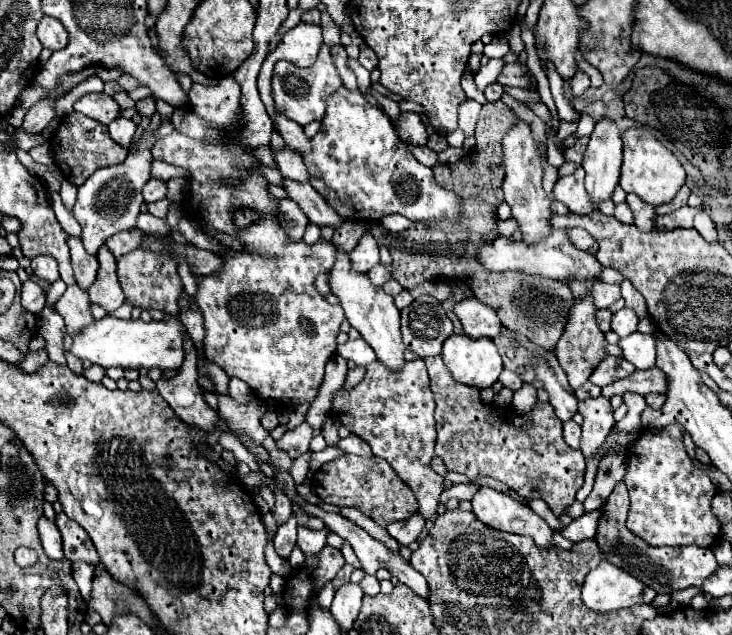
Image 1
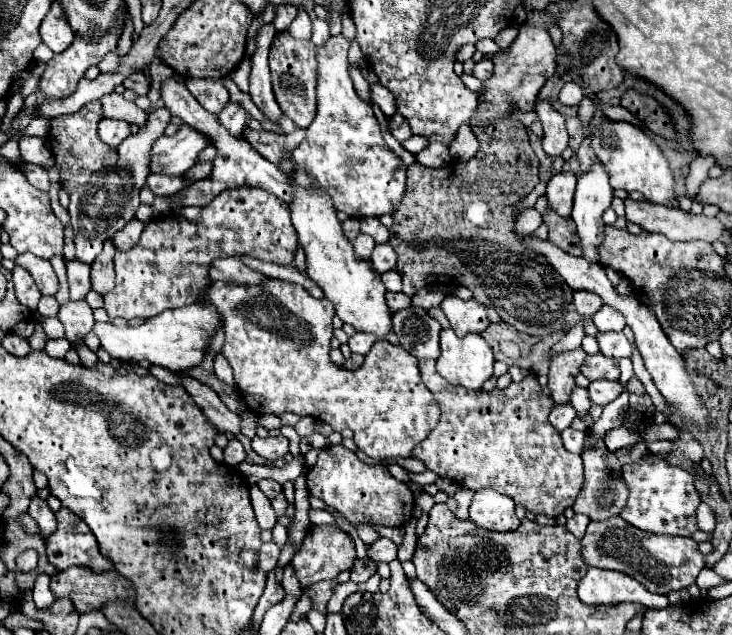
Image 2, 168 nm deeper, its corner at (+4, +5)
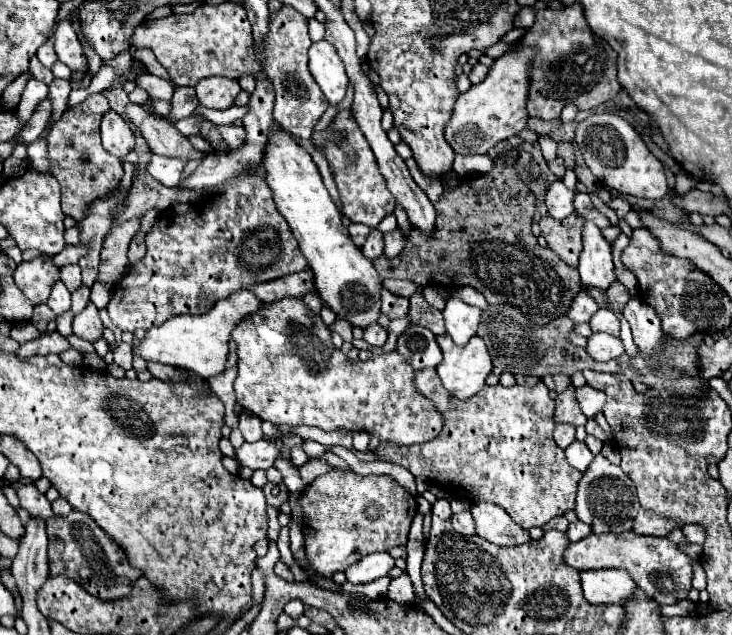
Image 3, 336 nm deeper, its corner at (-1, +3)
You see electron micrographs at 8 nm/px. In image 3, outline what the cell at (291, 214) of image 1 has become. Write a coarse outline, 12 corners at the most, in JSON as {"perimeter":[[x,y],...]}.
{"perimeter":[[262,177],[160,213],[108,303],[148,331],[308,265]]}

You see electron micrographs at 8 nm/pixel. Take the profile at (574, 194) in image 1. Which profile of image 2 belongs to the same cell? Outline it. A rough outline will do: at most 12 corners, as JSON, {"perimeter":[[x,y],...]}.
{"perimeter":[[553,175],[547,199],[555,213],[569,217],[577,177]]}

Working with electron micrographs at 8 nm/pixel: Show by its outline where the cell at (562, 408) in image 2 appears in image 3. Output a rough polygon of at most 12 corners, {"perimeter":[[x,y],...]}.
{"perimeter":[[556,425],[554,441],[566,449],[574,441],[572,425]]}

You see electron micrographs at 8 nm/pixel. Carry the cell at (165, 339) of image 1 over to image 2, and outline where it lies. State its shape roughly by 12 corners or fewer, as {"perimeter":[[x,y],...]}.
{"perimeter":[[187,305],[141,325],[95,323],[101,349],[169,371],[201,363],[217,311]]}

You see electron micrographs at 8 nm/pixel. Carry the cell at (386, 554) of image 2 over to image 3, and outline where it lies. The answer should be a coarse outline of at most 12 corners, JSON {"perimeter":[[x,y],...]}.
{"perimeter":[[372,553],[344,571],[348,583],[370,583],[394,567],[388,553]]}

